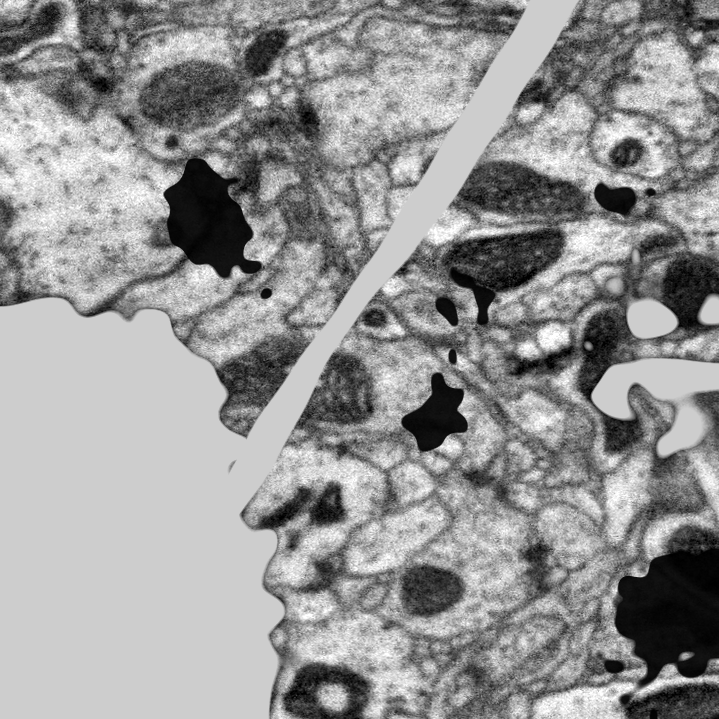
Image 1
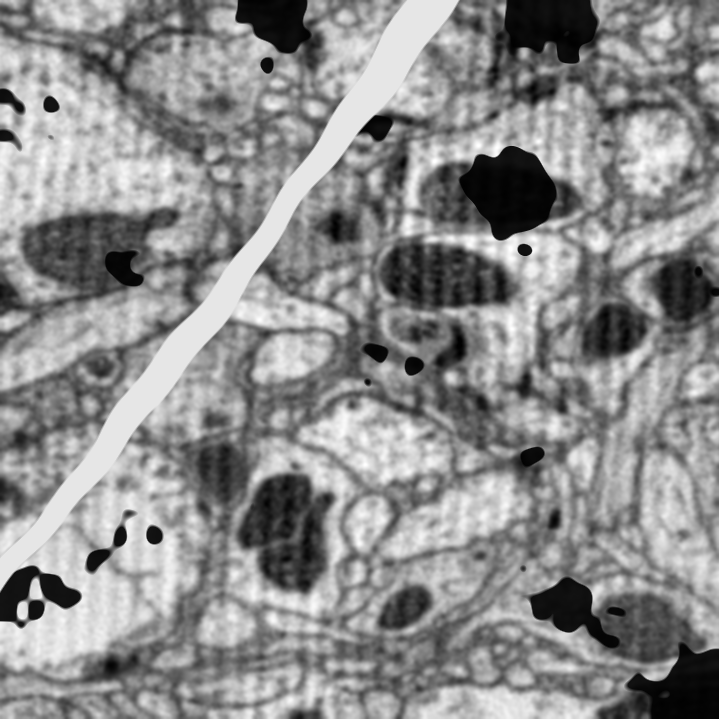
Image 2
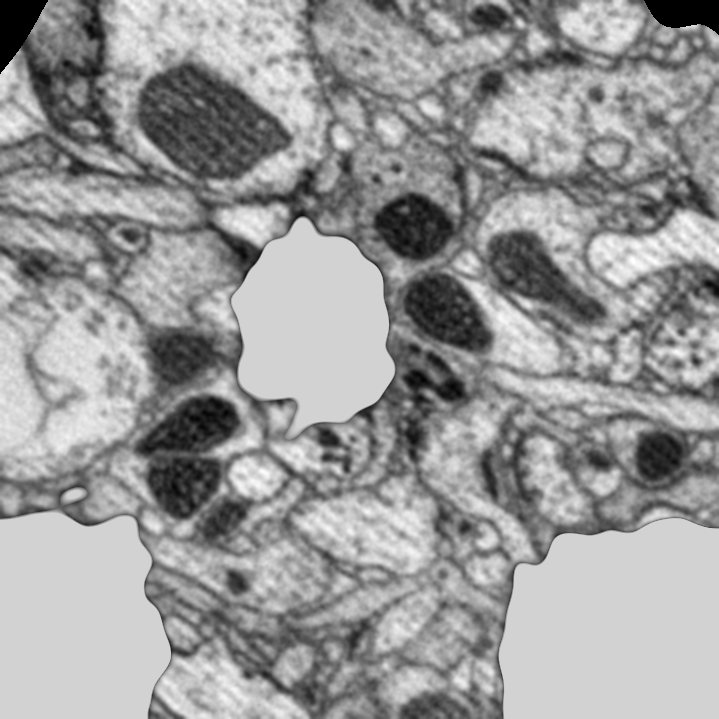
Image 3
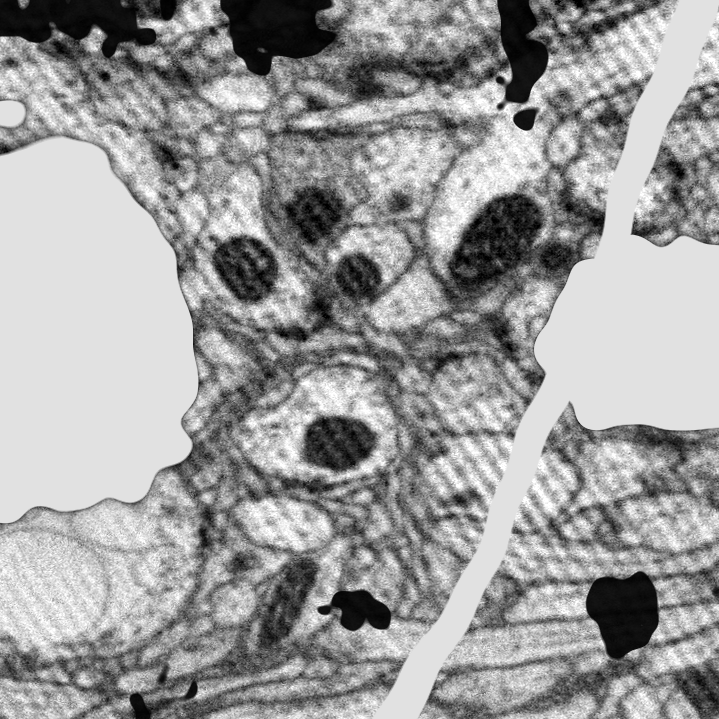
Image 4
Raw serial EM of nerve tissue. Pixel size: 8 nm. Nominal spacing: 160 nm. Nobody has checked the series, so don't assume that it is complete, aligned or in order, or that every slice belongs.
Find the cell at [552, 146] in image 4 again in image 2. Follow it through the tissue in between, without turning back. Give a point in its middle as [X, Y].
[597, 238]

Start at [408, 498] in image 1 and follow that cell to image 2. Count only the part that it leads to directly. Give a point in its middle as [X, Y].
[365, 522]

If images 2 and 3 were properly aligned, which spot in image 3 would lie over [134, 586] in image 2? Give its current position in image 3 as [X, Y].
[43, 413]

